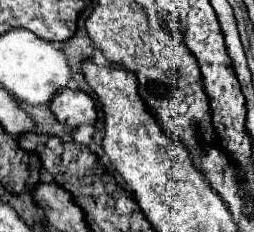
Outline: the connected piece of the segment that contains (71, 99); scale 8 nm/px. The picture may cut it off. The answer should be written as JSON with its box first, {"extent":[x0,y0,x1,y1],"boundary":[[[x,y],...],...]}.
{"extent":[50,87,96,127],"boundary":[[[66,87],[66,91],[58,91],[58,95],[54,95],[54,99],[50,101],[50,111],[60,123],[72,127],[96,121],[96,105],[92,97],[80,89]]]}

